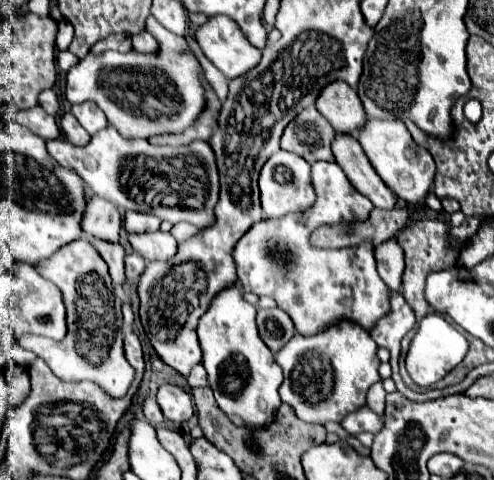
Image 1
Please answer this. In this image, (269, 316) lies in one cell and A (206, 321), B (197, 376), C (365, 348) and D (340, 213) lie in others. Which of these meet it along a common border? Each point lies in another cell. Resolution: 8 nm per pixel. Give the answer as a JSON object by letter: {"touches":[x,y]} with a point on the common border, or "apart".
{"A":{"touches":[258,333]},"B":"apart","C":{"touches":[285,343]},"D":{"touches":[289,316]}}

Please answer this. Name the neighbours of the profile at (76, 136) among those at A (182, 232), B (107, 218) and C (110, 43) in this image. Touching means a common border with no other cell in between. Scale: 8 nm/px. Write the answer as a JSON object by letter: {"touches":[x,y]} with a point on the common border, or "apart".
{"A":"apart","B":"apart","C":"apart"}

